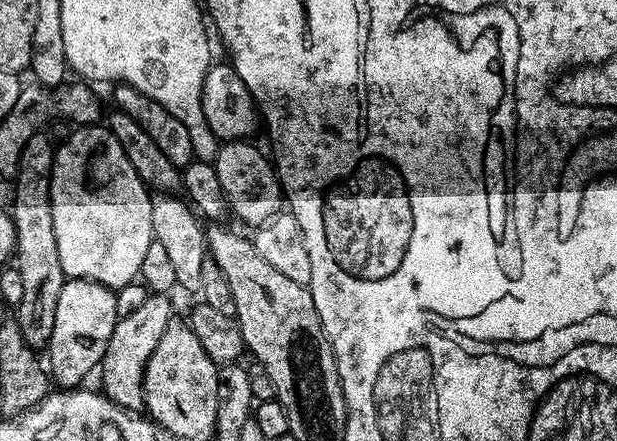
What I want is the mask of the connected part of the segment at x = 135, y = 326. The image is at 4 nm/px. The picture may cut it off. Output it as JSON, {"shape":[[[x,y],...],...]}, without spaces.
{"shape":[[[166,294],[147,295],[144,306],[132,310],[132,314],[121,317],[112,330],[112,338],[108,338],[108,350],[100,365],[100,373],[102,372],[100,388],[111,402],[119,404],[121,408],[138,410],[143,407],[142,379],[146,363],[148,358],[152,358],[152,350],[156,350],[156,342],[160,342],[160,334],[168,330],[175,315],[170,298]]]}

